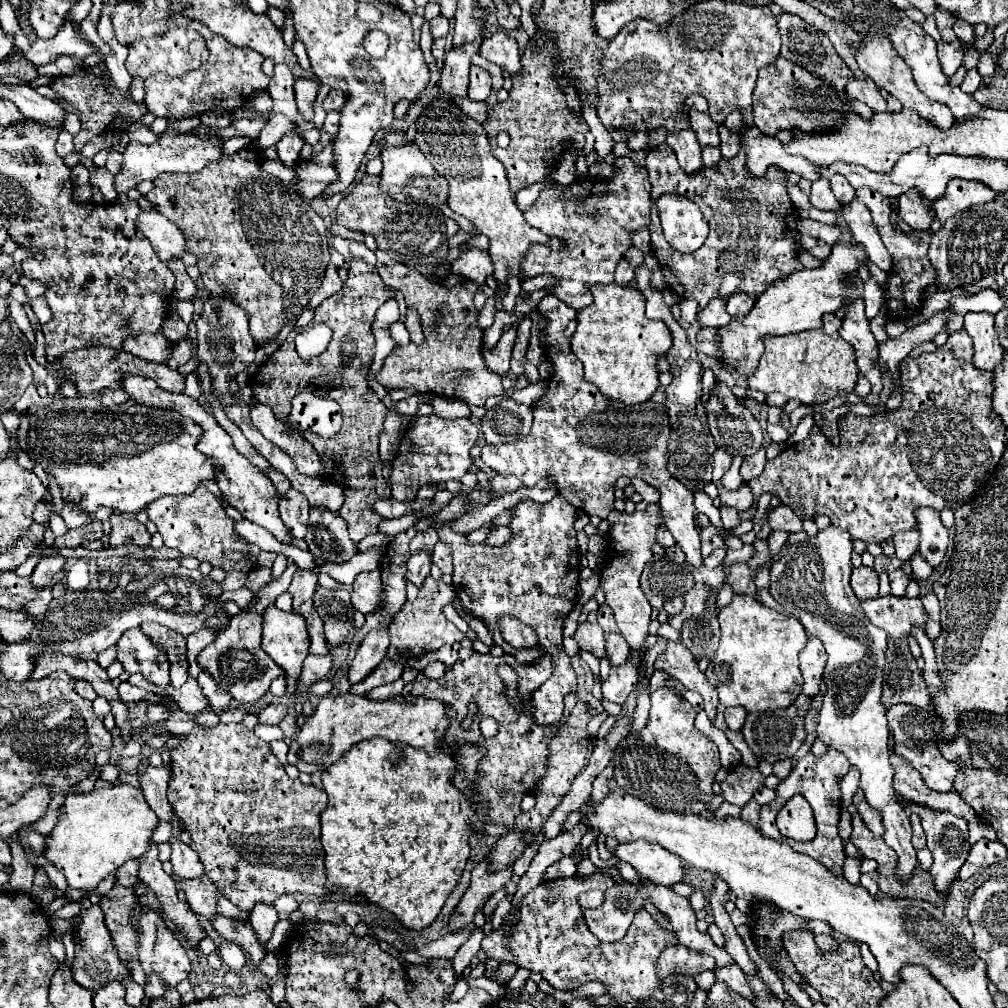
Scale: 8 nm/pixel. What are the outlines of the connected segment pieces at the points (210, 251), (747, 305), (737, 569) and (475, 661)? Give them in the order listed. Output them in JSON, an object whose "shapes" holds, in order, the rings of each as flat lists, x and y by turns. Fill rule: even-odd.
{"shapes":[[[246,148,232,156,221,156,199,172,162,173,154,182,156,188,146,198,172,220,188,240,188,252,198,256,198,270,204,288,218,298,232,298,250,316,250,332,258,346,272,338,286,324,296,324,314,290,322,284,328,266,326,226,316,210,300,198,290,186,262,170,262,156,256,149]],[[742,292,736,296,730,296,726,302,726,310,734,320,744,320,748,316,748,312,752,310,752,306,754,306,754,298,744,296]],[[732,564,730,574,726,578,726,584,732,586,734,592,738,594,750,594,756,596,756,586,754,586,754,570,748,564]],[[472,652,472,656,468,660,458,660,454,666,450,666,446,670,446,674,438,680,430,680,426,678,424,674,418,674,416,680,412,682,412,696,422,696,422,698,436,698,440,702,446,704,446,712,448,712,448,720,450,720,450,726,446,730,446,734,442,736,446,746,458,746,458,744,470,744,470,746,484,746,486,748,486,754,482,756,482,780,476,780,476,786,474,786,474,792,470,792,476,800,476,814,478,818,484,822,484,824,504,824,504,826,512,826,512,820,520,814,520,800,526,796,526,794,532,794,538,786,538,782,546,776,546,768,548,768,548,756,550,756,550,740,554,738,554,730,552,728,558,728,560,724,564,724,564,720,568,718,568,712,572,712,572,708,576,706,576,694,568,694,564,698,564,716,558,724,554,726,538,726,538,724,532,724,532,718,530,722,518,722,518,714,514,710,514,706,508,702,506,694,504,694,504,684,500,682,498,674,496,674,496,666,498,664,511,665,519,676,518,695,522,702,530,702,532,698,532,692,538,690,552,674,552,666,550,670,544,668,544,664,530,664,530,666,520,665,514,656,510,654,503,654,501,657,492,656,492,654,480,654,480,652],[474,702,478,704,478,712,470,718,470,728,464,726,464,722,468,720,468,704],[484,716,492,716,496,722,498,722,498,734,490,740,486,740,480,732,480,720]]]}

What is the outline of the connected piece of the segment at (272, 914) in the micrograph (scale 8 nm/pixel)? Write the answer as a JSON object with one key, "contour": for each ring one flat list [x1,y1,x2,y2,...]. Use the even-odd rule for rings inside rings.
{"contour":[[256,904,256,908,252,908,250,912,250,924,258,936,258,942,264,946,270,936,272,936,272,928,278,922,278,912,274,906,266,906,266,904]]}

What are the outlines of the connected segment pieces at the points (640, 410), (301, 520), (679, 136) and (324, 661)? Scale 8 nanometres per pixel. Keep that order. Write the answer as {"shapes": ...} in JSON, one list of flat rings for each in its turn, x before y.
{"shapes":[[[554,294,540,300,538,312,546,318,548,326,544,332,544,342,548,344,546,356,552,364,548,390,532,408,534,420,530,434,516,442,486,444,482,448,484,464,502,476,520,478,524,486,534,486,538,480,552,476,558,486,558,496,588,516,608,516,614,508,614,482,620,476,638,476,660,490,660,510,666,528,686,554,686,562,702,566,700,534,694,520,694,494,668,472,670,424,664,404,648,400,648,404,626,406,600,396,598,388,582,378,582,364,570,350,578,312]],[[290,488,284,494,278,510,280,510,280,518,290,528,292,536,304,538,306,536,306,520,308,520,308,512,310,512,310,504,308,504,306,496,300,494,298,490]],[[690,128,668,134,666,144,676,152,676,158,682,170,686,170,688,174,694,174,702,168,702,148,696,140,696,134]],[[332,654,328,656,308,656,302,666,302,674,298,678,298,684,302,686,312,686,314,682,322,680,332,668]]]}

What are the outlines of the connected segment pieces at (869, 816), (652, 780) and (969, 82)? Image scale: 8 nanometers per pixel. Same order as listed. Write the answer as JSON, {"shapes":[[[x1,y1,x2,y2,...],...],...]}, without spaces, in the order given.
{"shapes":[[[860,790,854,794,854,806,856,806,858,814,862,816,864,824,868,826,868,830,870,830,870,832,872,832,876,838,880,838,880,836,884,834,882,818,880,818,880,814,878,814,874,808,870,808,870,806,868,806,868,802,864,800,864,794,862,794]],[[658,688,650,694,650,698,652,698,652,708,650,708,648,724,638,734,628,734,626,738,622,738,614,750,614,758,612,758,614,780,618,788,622,788,624,792,640,796,646,804,654,804,654,808,660,808,662,812,706,814,714,798,714,776,722,768,718,748,712,740,708,740,704,734,700,734,694,728,696,710,680,694,672,692,670,688]],[[972,68,972,70,968,70,968,74,966,74,964,82,960,84,960,88,962,88,966,94,972,94,972,92,976,92,976,88,980,86,980,80,982,80,982,76,978,74,976,68]]]}

